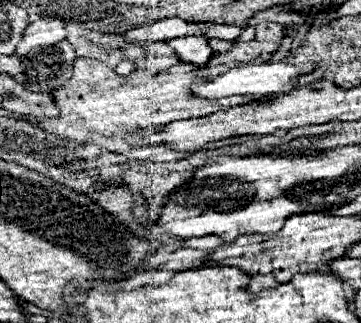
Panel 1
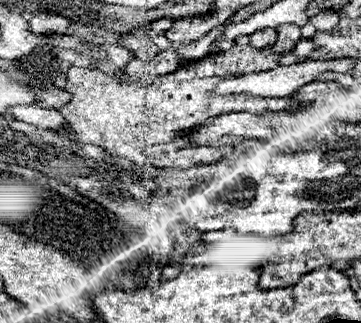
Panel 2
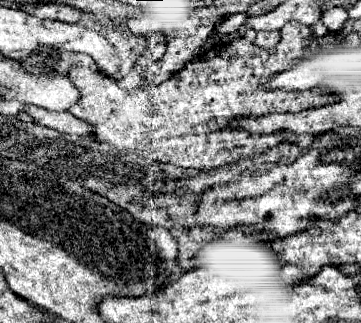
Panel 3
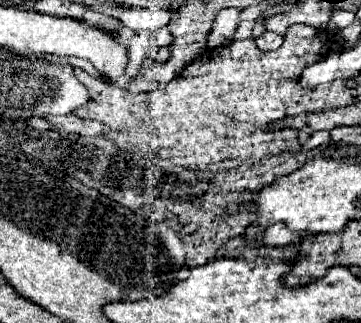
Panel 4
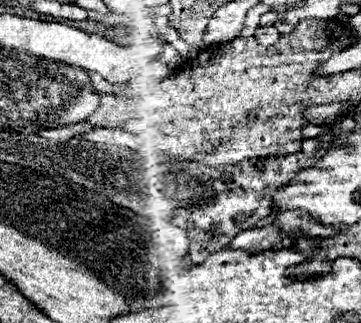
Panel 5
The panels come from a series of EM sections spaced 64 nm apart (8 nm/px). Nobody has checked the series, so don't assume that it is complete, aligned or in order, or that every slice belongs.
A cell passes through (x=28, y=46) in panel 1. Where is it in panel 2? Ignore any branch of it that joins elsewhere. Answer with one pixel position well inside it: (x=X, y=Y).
(x=43, y=24)

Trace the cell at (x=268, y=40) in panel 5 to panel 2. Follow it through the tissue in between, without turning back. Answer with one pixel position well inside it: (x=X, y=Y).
(x=262, y=38)

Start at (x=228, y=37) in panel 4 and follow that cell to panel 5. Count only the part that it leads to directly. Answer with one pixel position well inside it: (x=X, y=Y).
(x=226, y=24)

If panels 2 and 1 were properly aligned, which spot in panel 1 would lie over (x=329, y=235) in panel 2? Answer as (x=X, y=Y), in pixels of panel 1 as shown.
(x=325, y=237)

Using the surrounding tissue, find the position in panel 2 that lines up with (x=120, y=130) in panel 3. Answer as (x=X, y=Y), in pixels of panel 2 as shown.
(x=116, y=132)

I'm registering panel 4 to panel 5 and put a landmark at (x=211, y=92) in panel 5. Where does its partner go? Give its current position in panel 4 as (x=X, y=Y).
(x=212, y=98)

